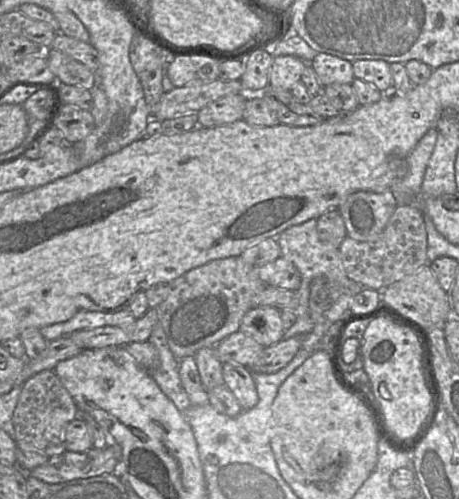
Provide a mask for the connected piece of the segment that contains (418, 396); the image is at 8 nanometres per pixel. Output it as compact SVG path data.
M385 317L370 320L362 338L363 370L367 373L374 400L383 413L388 428L403 442L415 443L423 435L433 412L433 399L428 385L426 362L419 339L408 328L398 326Z

